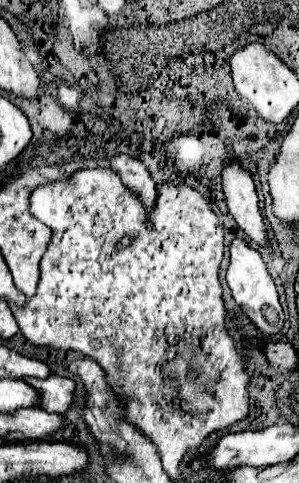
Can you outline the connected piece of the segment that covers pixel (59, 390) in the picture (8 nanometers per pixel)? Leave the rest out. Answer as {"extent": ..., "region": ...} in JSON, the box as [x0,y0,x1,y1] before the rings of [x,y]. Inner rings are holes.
{"extent":[32,374,76,414],"region":[[[52,374],[52,378],[46,378],[44,382],[34,382],[32,386],[36,386],[40,390],[40,394],[44,392],[42,408],[48,412],[66,414],[68,408],[74,404],[76,382],[72,378],[62,378],[62,376]]]}

